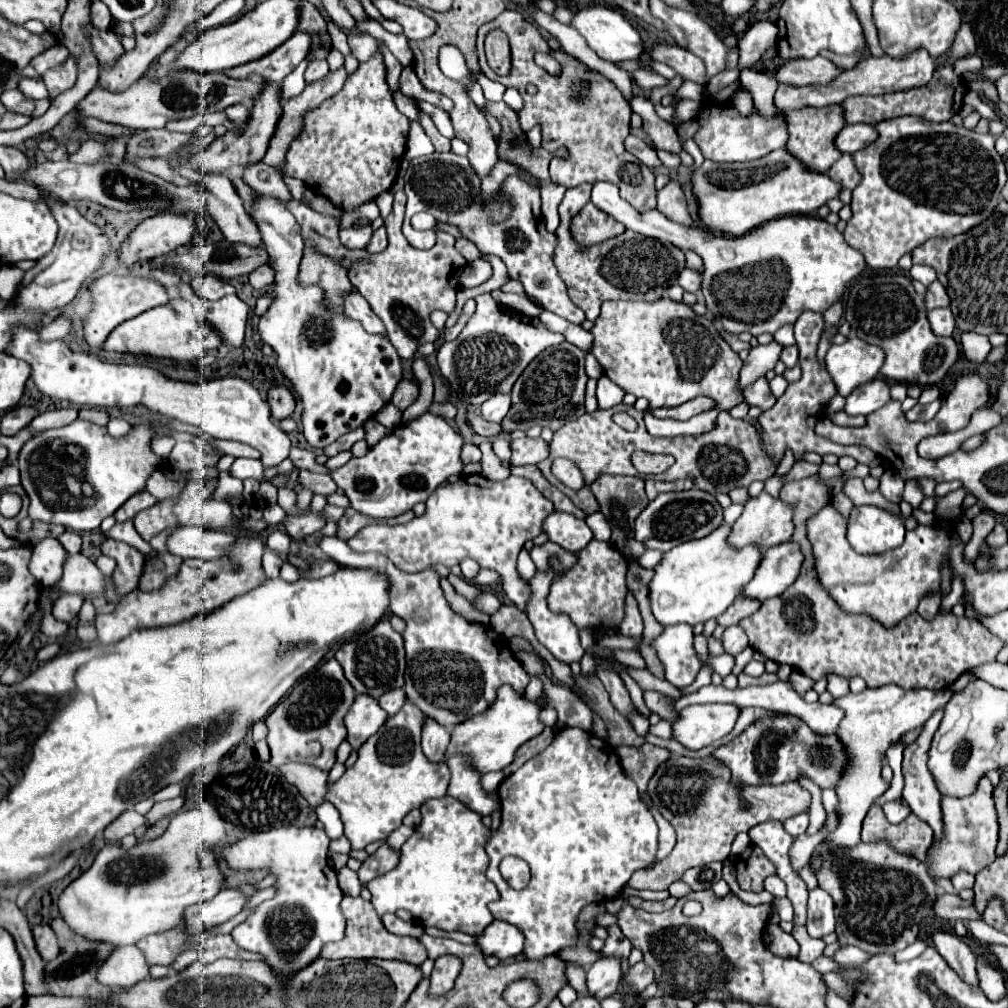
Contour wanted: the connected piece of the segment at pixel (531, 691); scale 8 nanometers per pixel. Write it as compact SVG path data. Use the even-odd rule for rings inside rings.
M530 676L530 682L526 686L526 696L530 696L534 700L534 698L542 696L542 688L544 688L542 678L540 676Z

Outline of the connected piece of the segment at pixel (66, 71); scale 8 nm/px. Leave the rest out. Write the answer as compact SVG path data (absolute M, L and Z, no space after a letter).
M68 56L64 60L64 64L60 64L58 68L50 68L46 74L44 74L44 80L46 80L46 88L50 92L50 98L58 96L60 92L68 90L74 85L74 75L78 73L76 66L76 58L74 56Z

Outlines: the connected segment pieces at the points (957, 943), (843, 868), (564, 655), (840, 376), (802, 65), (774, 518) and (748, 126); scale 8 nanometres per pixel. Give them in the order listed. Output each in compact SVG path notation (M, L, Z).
M932 930L930 932L934 948L940 952L940 956L958 972L958 976L970 984L978 984L976 978L976 956L970 950L968 944L964 944L956 934L944 932L944 930Z
M888 840L858 842L852 848L828 848L826 844L818 844L816 850L824 854L822 868L816 872L816 876L818 886L834 900L838 944L852 944L868 954L896 954L920 936L924 930L924 920L932 914L936 902L936 884L930 878L924 862L914 856L900 854Z
M548 568L546 572L536 572L534 578L530 578L528 586L530 586L530 600L526 604L526 612L528 612L528 618L536 630L536 638L562 662L570 664L574 660L580 660L582 654L584 654L584 648L580 646L580 636L578 636L578 628L574 628L572 620L564 614L564 612L550 612L548 608L548 600L546 600L546 594L550 592L550 586L554 582L554 578L558 578L558 572Z
M850 336L842 346L832 346L826 354L826 370L840 396L848 396L856 386L878 376L884 352Z
M816 56L810 60L792 60L780 66L776 72L776 80L784 84L794 86L808 86L808 84L830 84L834 78L838 78L844 72L844 68L836 66L834 62Z
M762 490L756 498L750 498L744 506L742 516L732 524L732 532L730 532L730 544L736 548L742 548L746 544L756 544L762 550L788 542L794 534L794 508L790 504L786 504L780 498L772 498L766 490Z
M708 104L696 118L700 122L700 130L694 136L694 142L702 150L702 156L712 162L750 162L758 160L772 150L784 148L788 142L786 132L786 114L778 110L772 118L764 118L758 110L752 110L750 116L742 116L732 104Z

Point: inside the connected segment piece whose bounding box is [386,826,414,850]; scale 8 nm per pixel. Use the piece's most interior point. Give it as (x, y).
(400, 835)

